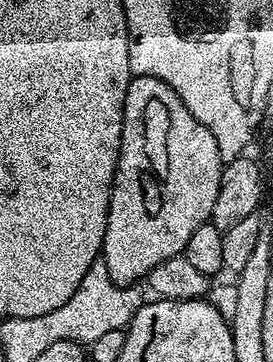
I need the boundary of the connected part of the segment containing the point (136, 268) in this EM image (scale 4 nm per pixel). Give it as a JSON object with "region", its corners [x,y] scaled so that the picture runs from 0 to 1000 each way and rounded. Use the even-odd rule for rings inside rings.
{"region":[[[487,213],[469,227],[440,436],[425,453],[425,489],[410,500],[374,691],[374,718],[425,787],[495,790],[524,779],[579,727],[670,702],[681,671],[696,671],[696,649],[711,649],[725,627],[773,613],[784,550],[799,550],[799,506],[824,453],[784,373],[769,373],[769,362],[755,362],[711,318],[696,318],[681,285],[667,285],[667,273],[652,273],[645,254],[608,240],[593,218]]]}

